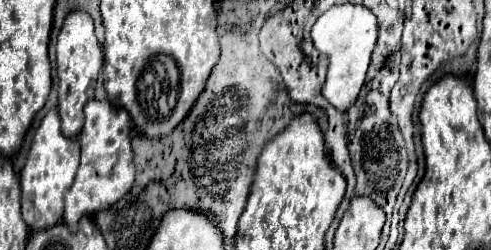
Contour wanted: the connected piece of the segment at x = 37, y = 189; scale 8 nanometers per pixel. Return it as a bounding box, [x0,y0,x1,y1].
[21,109,79,231]

